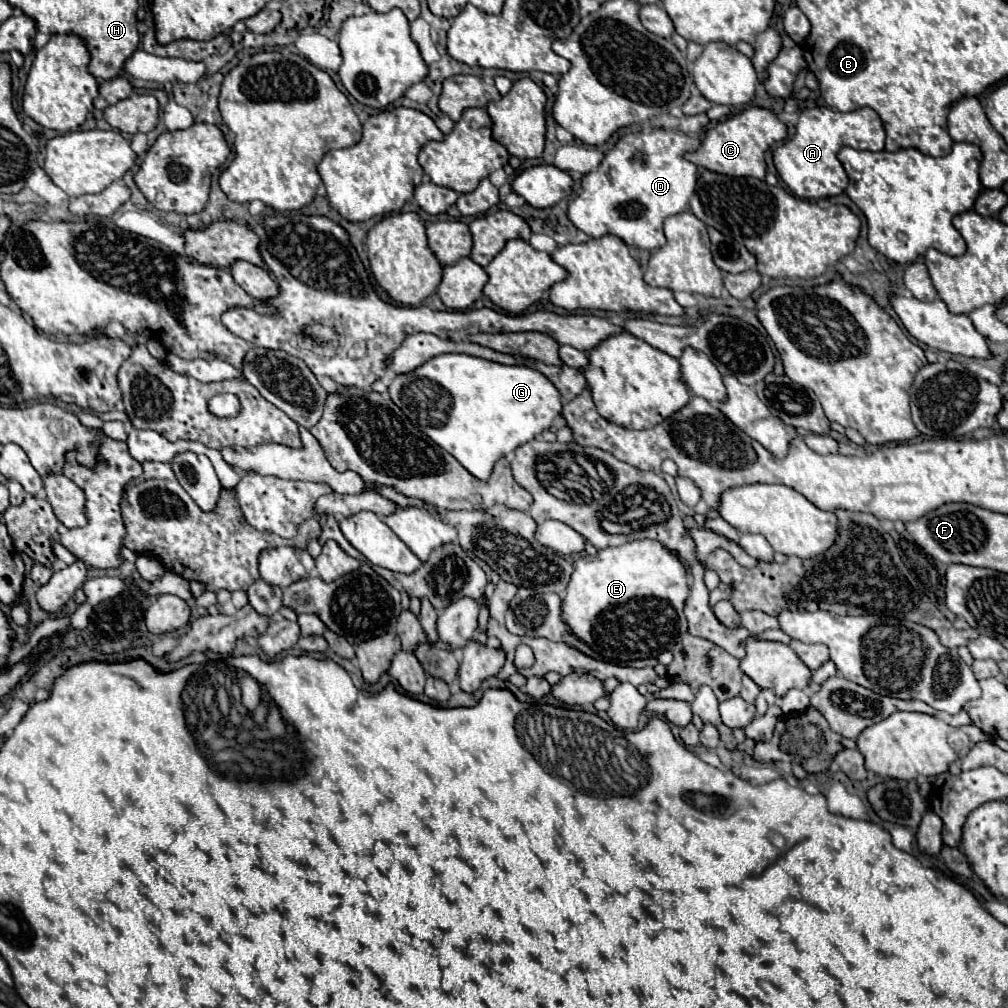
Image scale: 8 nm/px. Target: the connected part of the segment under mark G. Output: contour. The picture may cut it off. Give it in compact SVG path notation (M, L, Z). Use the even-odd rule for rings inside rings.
M441 354L409 374L395 376L395 380L389 384L389 396L415 426L419 426L433 442L455 456L459 464L479 480L489 478L493 464L501 456L507 456L517 446L547 430L555 416L559 416L563 410L561 394L557 394L553 382L549 382L549 378L545 378L541 372L529 366L505 366L467 354Z

